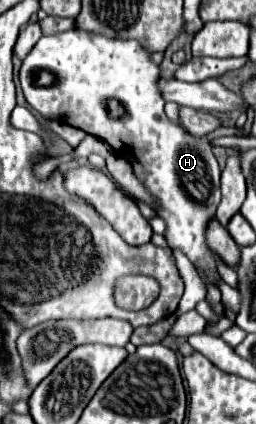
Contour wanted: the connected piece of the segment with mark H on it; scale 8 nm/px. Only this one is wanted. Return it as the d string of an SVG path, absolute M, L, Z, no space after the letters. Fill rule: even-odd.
M76 28L58 32L52 36L42 36L36 42L36 46L28 52L28 56L22 60L22 68L20 68L20 84L22 84L26 102L48 120L62 120L68 126L80 128L92 136L102 138L114 148L118 156L126 158L132 164L134 174L144 182L144 186L160 202L160 210L156 212L168 224L168 232L166 232L168 246L180 248L190 258L192 264L200 264L206 276L212 282L216 282L218 272L216 272L212 252L206 246L204 230L206 230L208 220L216 214L216 206L220 202L220 168L208 144L208 138L190 136L188 132L182 130L182 126L170 124L170 120L164 114L166 100L162 98L160 86L158 86L160 78L162 78L160 64L152 62L152 52L140 42L116 40L116 38L108 38L102 34L76 30ZM40 72L50 72L54 76L54 84L40 86L38 84ZM110 98L116 98L118 102L124 104L124 110L126 110L124 116L112 118L108 114L106 100Z

